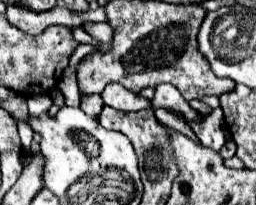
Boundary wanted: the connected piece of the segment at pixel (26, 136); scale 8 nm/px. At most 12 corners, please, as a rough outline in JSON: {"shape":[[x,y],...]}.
{"shape":[[18,121],[22,147],[28,151],[34,132],[28,123]]}

